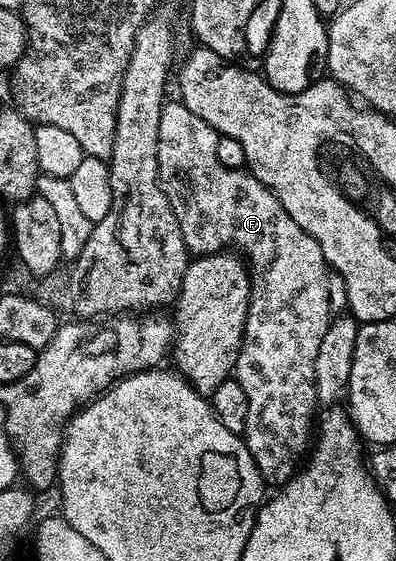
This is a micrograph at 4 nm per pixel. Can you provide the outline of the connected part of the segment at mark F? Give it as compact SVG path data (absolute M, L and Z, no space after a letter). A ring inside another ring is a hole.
M176 99L165 104L162 119L158 119L158 175L162 191L166 199L170 199L174 219L178 219L178 227L182 227L182 239L189 254L235 250L247 264L252 278L252 298L234 370L234 380L242 383L248 400L242 436L265 483L282 486L296 476L310 449L308 428L311 425L313 428L312 411L318 407L314 361L318 359L318 347L322 347L322 339L334 317L328 290L328 261L322 255L322 247L286 215L286 207L278 203L257 177L243 168L227 169L218 161L218 134L214 127L198 119L194 111Z

